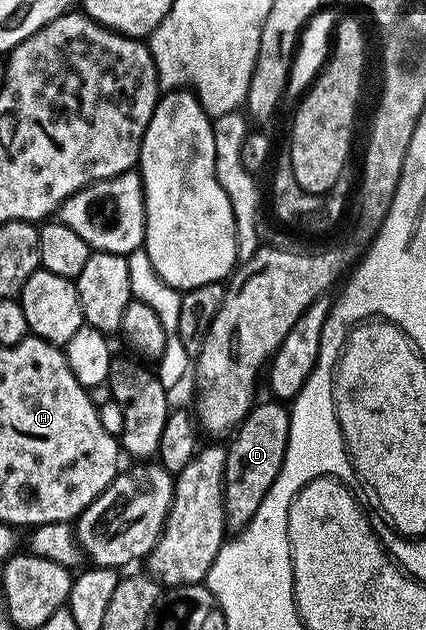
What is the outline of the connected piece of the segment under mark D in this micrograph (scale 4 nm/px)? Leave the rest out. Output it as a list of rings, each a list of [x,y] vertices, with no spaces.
[[[277,399],[259,400],[249,415],[242,420],[226,450],[226,466],[222,480],[222,506],[226,512],[226,527],[230,531],[241,531],[256,515],[264,495],[272,487],[288,447],[290,434],[290,411]]]

